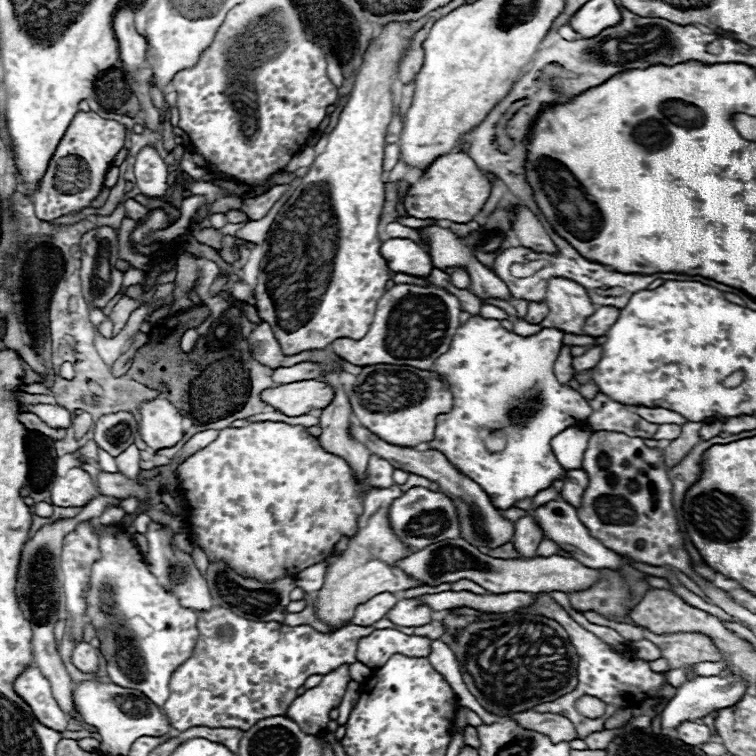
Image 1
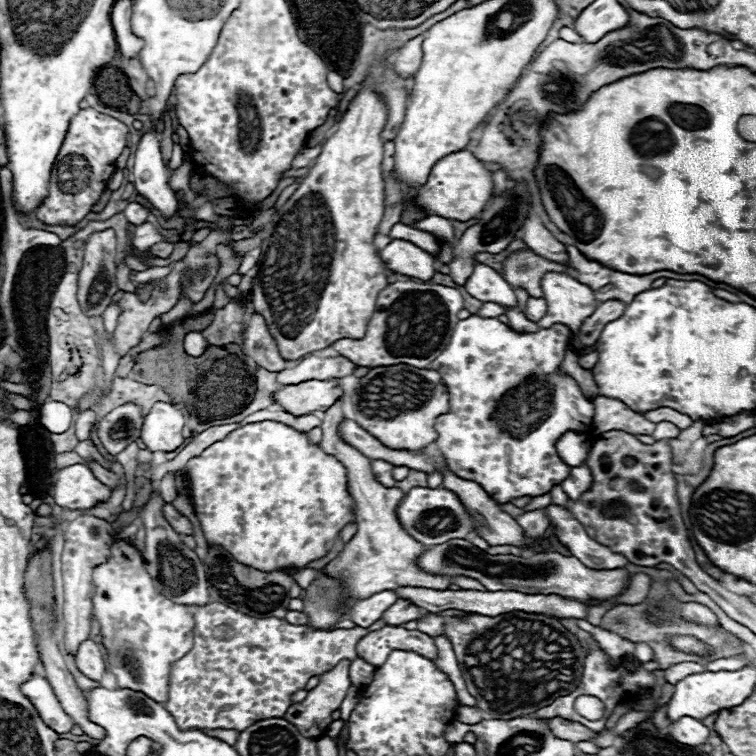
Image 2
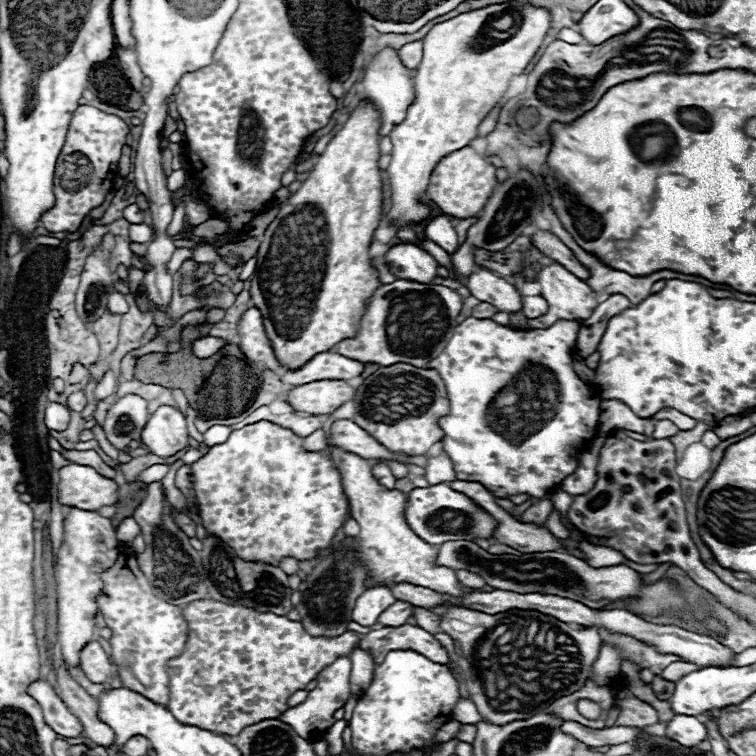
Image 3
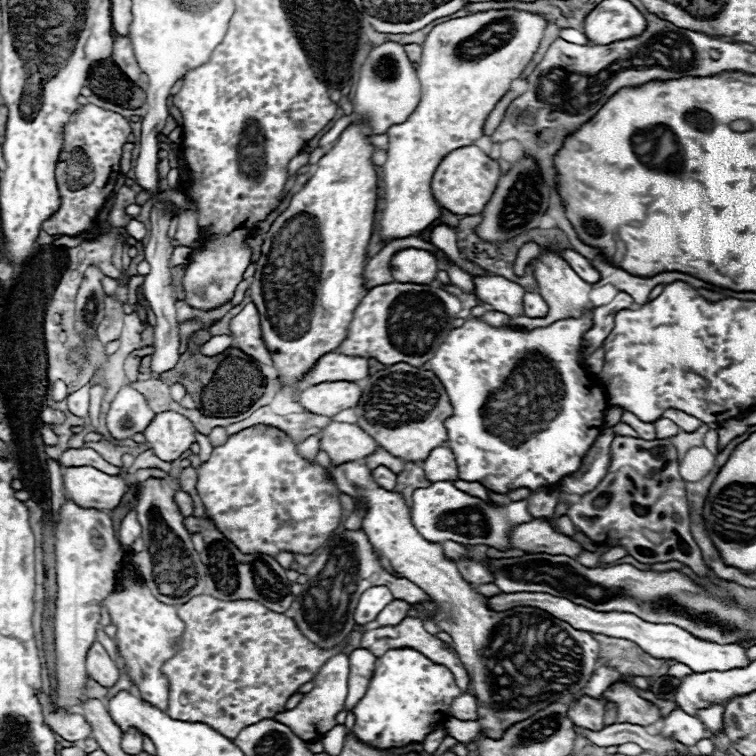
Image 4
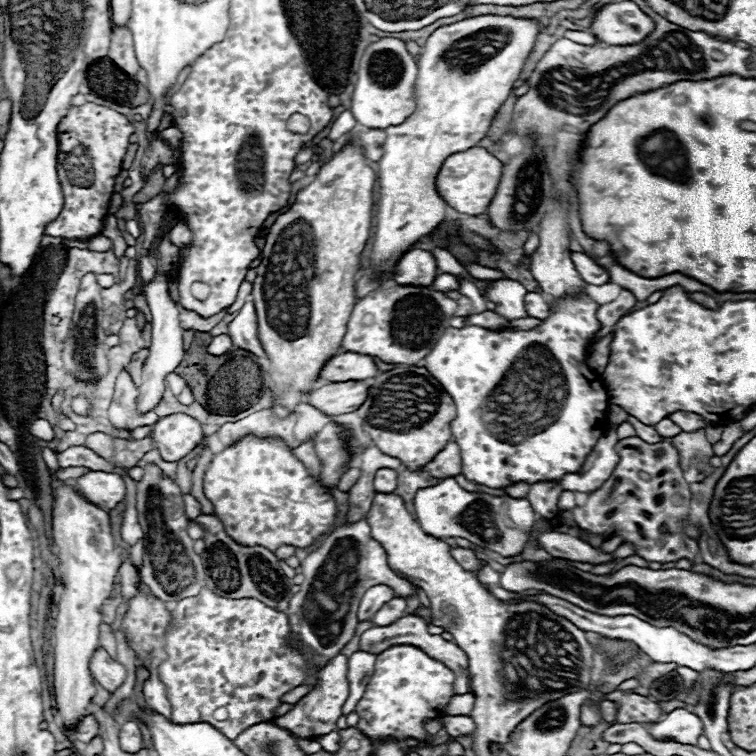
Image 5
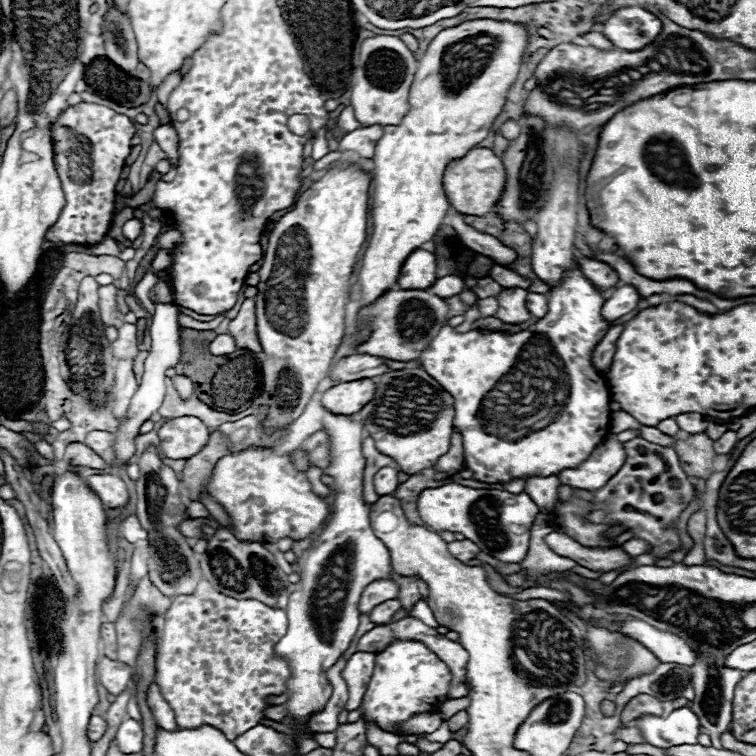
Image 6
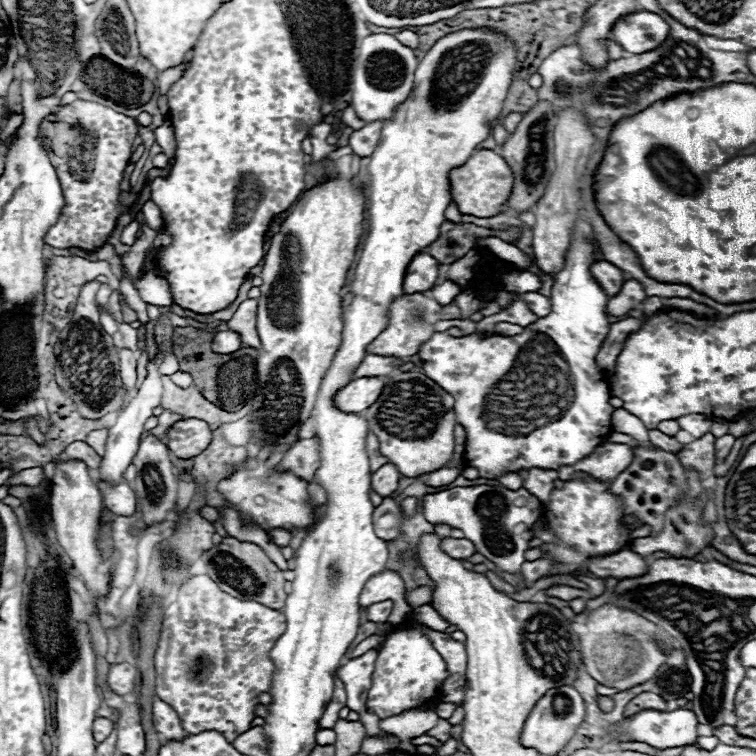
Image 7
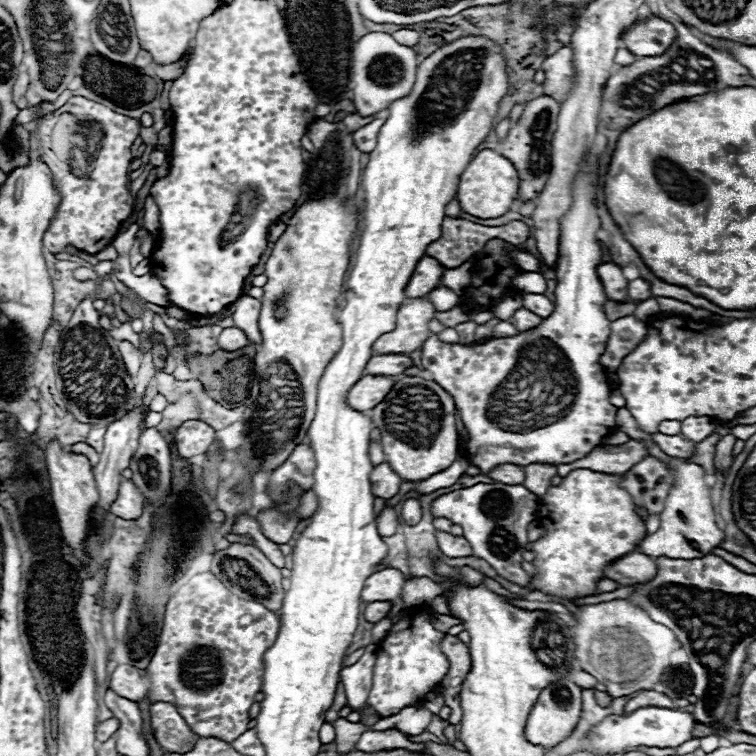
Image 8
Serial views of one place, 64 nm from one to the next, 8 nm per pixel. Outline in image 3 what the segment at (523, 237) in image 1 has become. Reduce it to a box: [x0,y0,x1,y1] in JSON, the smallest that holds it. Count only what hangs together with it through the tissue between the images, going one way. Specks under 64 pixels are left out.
[532,228,590,280]

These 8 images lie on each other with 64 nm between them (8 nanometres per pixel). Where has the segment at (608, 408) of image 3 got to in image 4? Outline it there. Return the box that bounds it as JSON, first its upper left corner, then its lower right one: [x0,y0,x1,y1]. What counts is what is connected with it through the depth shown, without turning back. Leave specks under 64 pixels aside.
[622,410,656,440]

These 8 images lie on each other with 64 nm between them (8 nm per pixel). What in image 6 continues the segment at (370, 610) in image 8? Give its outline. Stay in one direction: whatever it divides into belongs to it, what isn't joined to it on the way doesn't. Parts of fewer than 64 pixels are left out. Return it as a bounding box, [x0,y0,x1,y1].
[370,600,400,624]

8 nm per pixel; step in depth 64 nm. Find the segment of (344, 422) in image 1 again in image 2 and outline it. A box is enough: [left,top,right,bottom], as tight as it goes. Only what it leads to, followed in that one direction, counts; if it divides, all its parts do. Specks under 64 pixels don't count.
[322,400,452,604]

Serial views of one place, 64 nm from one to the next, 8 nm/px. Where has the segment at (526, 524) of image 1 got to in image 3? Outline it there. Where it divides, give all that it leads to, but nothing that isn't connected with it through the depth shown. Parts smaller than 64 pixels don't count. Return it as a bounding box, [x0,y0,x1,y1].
[522,496,554,524]

